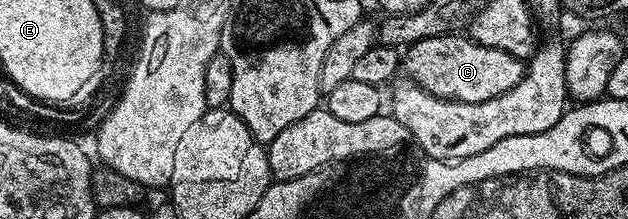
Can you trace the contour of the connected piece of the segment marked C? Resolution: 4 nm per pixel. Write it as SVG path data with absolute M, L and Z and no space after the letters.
M464 33L426 37L408 44L402 55L402 71L408 74L405 76L411 82L417 83L434 97L459 103L481 103L502 97L502 93L510 93L510 89L522 81L525 70L525 60L502 53L502 49L478 45Z

